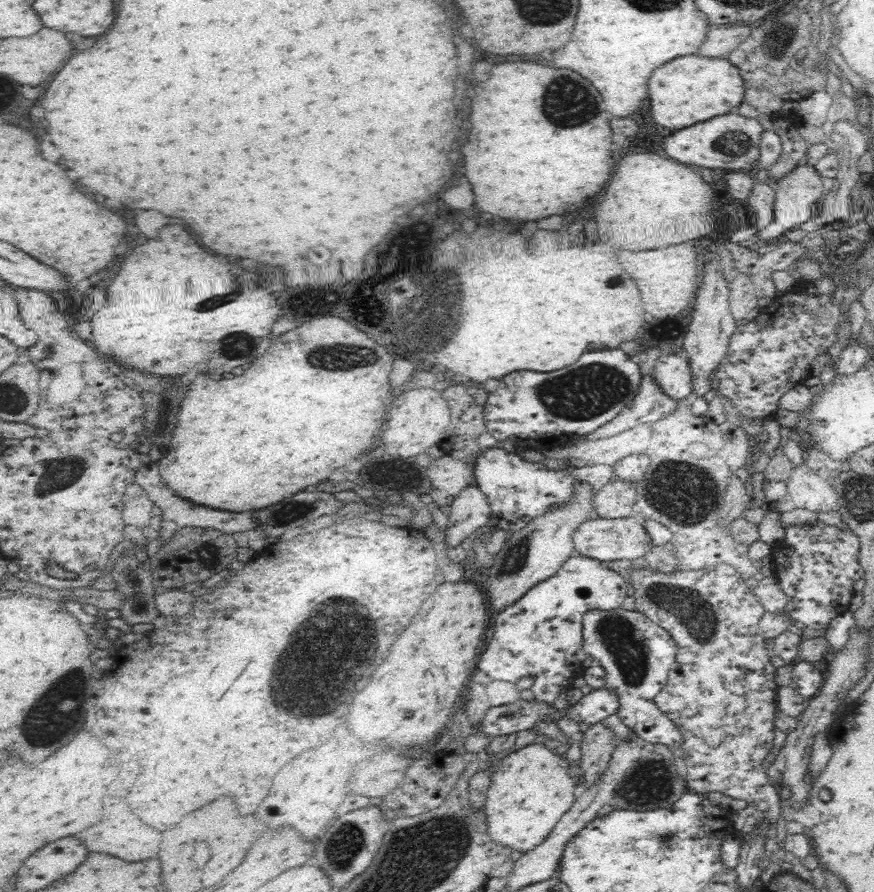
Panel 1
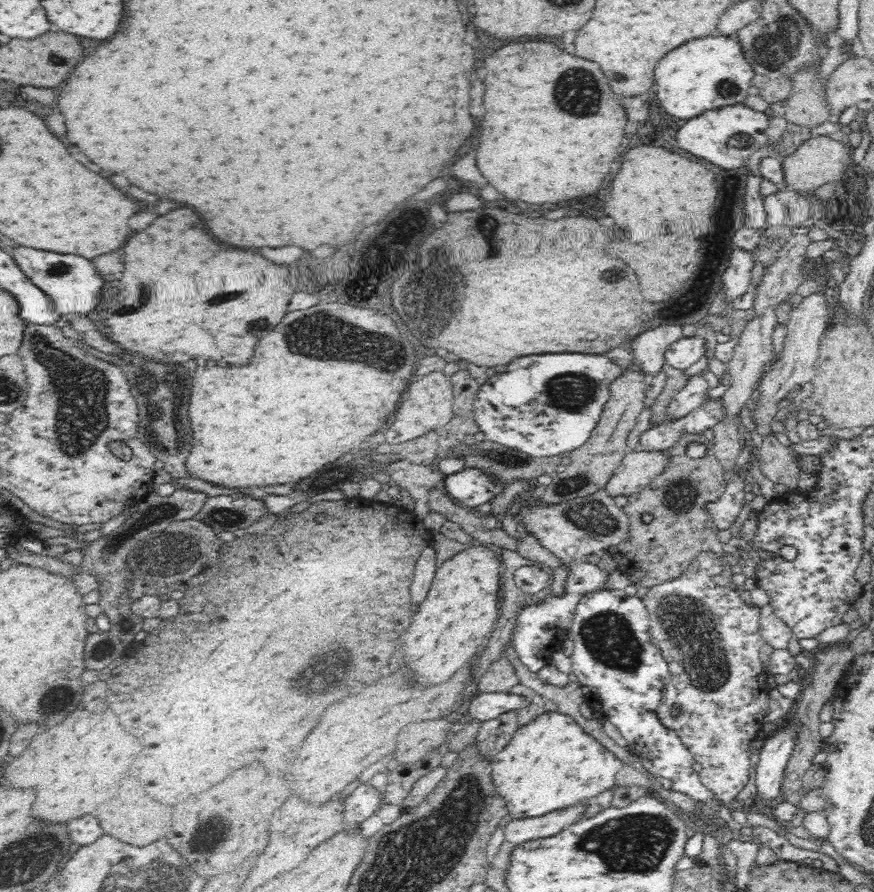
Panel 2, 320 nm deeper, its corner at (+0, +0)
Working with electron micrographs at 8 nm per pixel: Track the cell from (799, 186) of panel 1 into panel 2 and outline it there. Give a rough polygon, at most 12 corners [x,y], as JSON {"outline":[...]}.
{"outline":[[813,135],[782,162],[784,187],[808,196],[853,163],[843,137]]}

